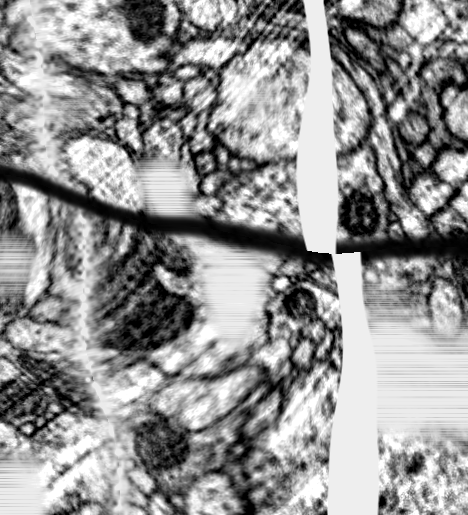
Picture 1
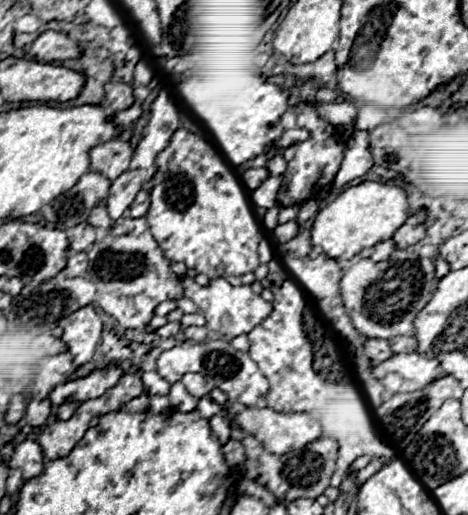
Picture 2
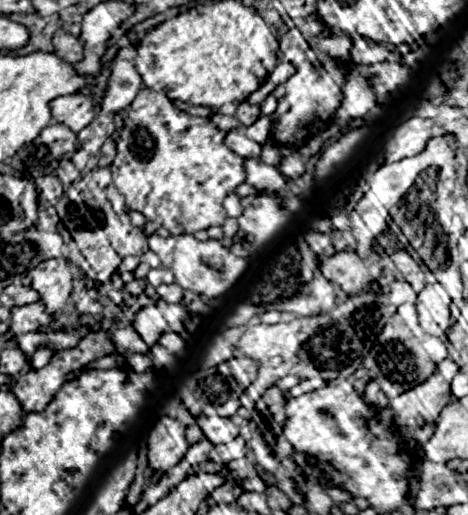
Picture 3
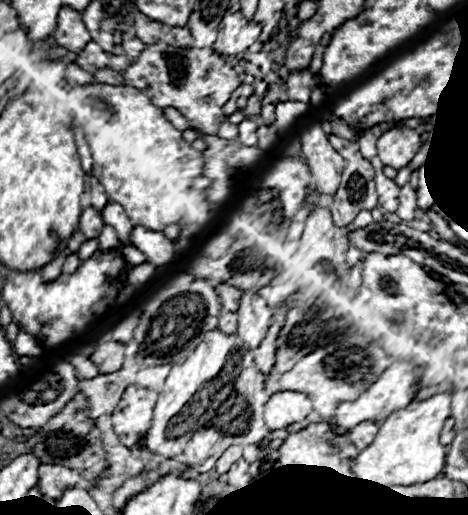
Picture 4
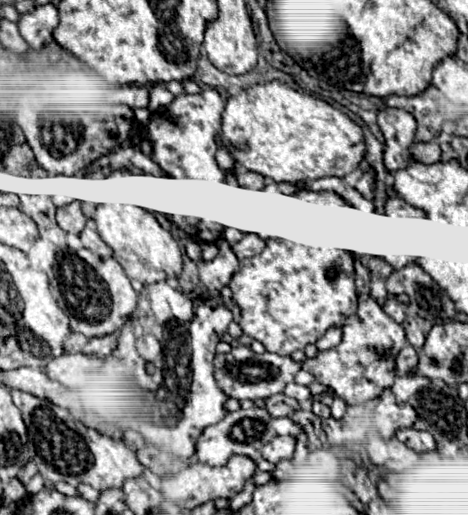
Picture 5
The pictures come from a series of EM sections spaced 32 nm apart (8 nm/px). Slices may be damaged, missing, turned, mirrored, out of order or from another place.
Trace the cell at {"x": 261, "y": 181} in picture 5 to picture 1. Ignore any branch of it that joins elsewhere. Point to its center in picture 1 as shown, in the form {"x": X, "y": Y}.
{"x": 206, "y": 164}

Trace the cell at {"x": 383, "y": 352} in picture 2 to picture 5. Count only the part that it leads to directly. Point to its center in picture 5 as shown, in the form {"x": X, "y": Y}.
{"x": 100, "y": 347}

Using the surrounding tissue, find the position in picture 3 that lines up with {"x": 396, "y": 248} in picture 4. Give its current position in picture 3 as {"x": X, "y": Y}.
{"x": 278, "y": 428}

